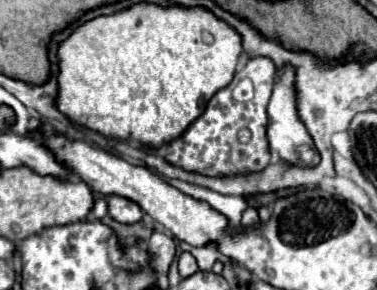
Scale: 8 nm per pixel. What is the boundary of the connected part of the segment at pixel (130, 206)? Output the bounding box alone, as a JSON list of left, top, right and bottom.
[107,195,143,225]

